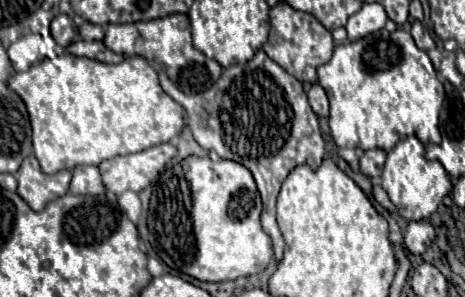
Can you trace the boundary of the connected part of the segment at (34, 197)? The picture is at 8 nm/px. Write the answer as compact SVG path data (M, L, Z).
M30 154L18 174L18 194L28 202L32 210L42 210L48 202L52 202L58 196L64 196L68 192L72 172L70 170L60 170L56 174L44 174L40 170L40 164L34 154Z

